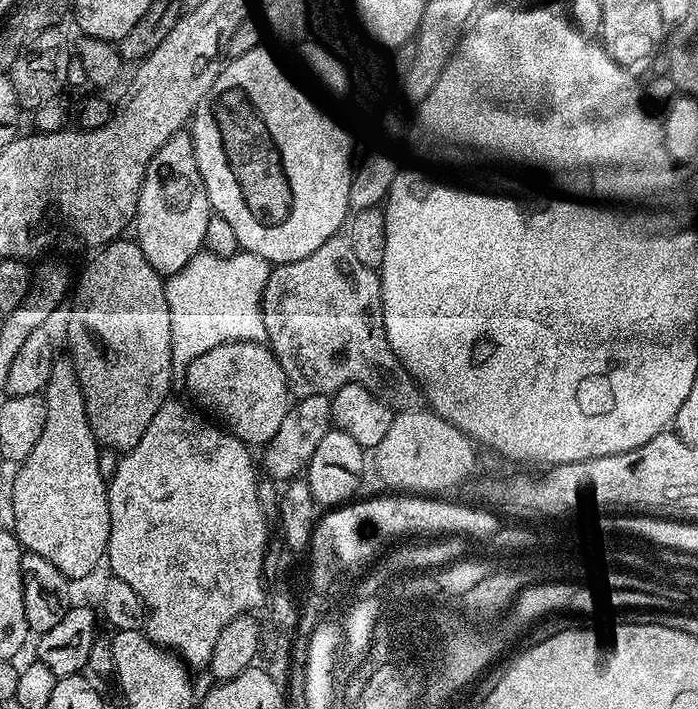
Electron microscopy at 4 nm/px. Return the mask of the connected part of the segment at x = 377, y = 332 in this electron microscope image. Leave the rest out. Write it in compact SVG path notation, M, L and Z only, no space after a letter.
M340 234L332 236L326 242L322 242L322 246L318 246L318 250L314 250L314 254L310 254L298 262L277 264L269 271L266 290L264 291L264 321L266 322L266 334L268 335L266 344L278 358L278 362L286 374L289 393L296 400L310 398L311 396L327 396L330 398L338 390L342 390L344 386L360 384L375 400L380 401L385 408L393 413L421 411L422 393L412 381L412 377L398 362L394 350L390 350L390 342L386 338L384 311L382 310L382 298L380 297L380 277L373 269L362 266L362 262L358 262L358 254L354 254L351 239L344 237L343 240L342 237L343 235Z

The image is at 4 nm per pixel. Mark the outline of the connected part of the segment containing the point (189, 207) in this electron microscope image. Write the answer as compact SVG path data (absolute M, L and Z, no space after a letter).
M181 134L170 138L170 142L166 142L166 146L158 150L158 154L154 154L144 175L142 190L138 194L134 239L142 254L146 254L146 262L150 262L150 266L154 266L154 270L165 278L182 270L204 248L206 225L210 223L213 214L206 186L202 182L202 174L198 170L198 158L194 152L191 135Z

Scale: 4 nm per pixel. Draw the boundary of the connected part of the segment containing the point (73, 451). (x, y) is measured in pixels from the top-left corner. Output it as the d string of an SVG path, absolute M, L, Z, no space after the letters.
M56 359L54 366L50 370L50 382L44 388L42 395L46 406L46 426L42 426L42 434L38 438L38 443L35 444L34 450L30 450L28 457L17 467L20 469L17 470L16 477L12 480L12 525L10 525L10 528L16 539L20 541L20 546L25 552L32 552L36 556L41 556L46 562L51 562L63 576L68 577L69 581L76 582L76 580L86 579L99 564L102 564L108 550L110 506L108 505L106 476L100 473L100 452L102 453L102 448L101 445L96 443L94 434L90 430L90 422L86 414L86 402L80 389L76 368L72 365L71 359Z

